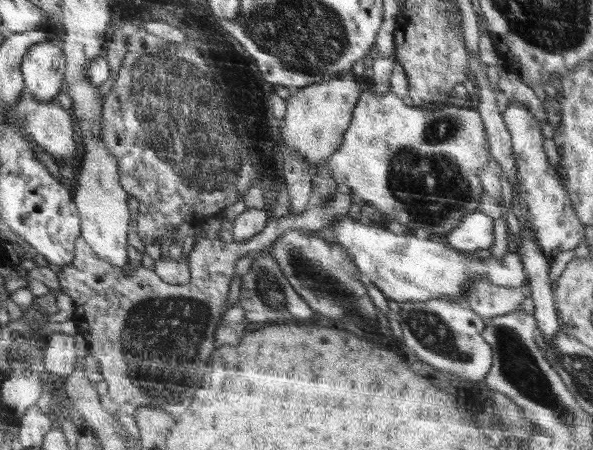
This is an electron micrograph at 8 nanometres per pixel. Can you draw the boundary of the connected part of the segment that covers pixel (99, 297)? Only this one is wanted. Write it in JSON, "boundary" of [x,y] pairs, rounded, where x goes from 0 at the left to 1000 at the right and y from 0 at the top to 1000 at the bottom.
{"boundary":[[[568,427],[558,447],[516,458],[516,469],[503,480],[486,476],[469,489],[454,489],[442,516],[425,524],[411,542],[395,538],[384,547],[366,520],[341,511],[337,531],[319,567],[324,622],[309,633],[280,627],[263,600],[245,596],[239,587],[228,593],[216,582],[212,591],[192,591],[187,582],[172,576],[145,529],[135,527],[126,580],[120,589],[105,593],[98,607],[105,629],[103,642],[125,667],[123,711],[128,716],[130,733],[147,753],[153,787],[172,807],[172,827],[184,853],[184,873],[174,880],[172,891],[179,911],[192,924],[197,924],[199,913],[206,913],[231,933],[236,904],[263,900],[304,933],[324,902],[331,871],[341,862],[344,836],[354,820],[351,818],[354,796],[369,773],[364,760],[368,722],[381,696],[388,622],[391,613],[398,613],[391,591],[384,587],[388,582],[395,587],[405,569],[428,567],[432,556],[442,556],[447,547],[455,553],[459,540],[482,513],[506,509],[546,518],[556,493],[587,478],[592,451],[590,431]]]}

